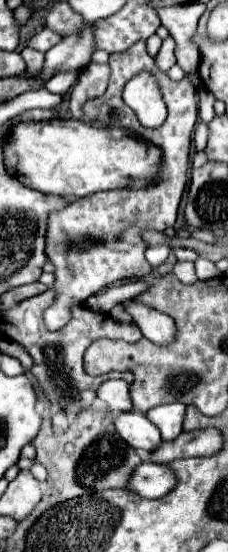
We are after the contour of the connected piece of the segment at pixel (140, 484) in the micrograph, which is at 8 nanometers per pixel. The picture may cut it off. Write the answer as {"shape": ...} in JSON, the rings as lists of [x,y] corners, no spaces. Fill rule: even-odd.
{"shape":[[[140,463],[134,469],[126,489],[144,499],[158,499],[164,497],[164,493],[168,493],[172,485],[176,485],[176,477],[172,469],[168,469],[168,465]]]}

